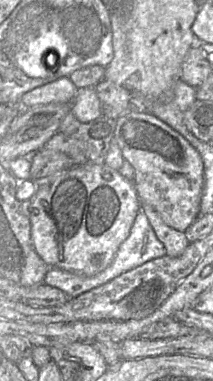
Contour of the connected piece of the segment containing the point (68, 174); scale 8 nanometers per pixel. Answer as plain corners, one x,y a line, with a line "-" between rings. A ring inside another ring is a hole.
88,162
36,181
30,203
32,245
49,268
94,276
113,261
141,209
135,185
106,164

